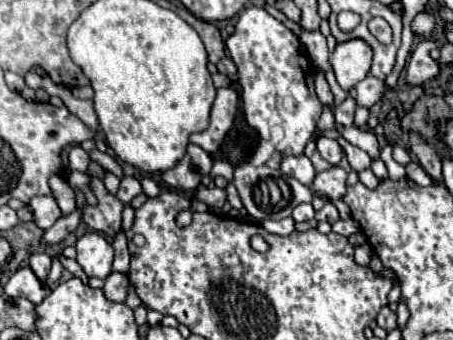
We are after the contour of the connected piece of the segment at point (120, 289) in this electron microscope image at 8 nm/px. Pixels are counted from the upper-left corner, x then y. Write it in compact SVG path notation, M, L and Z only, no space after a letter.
M113 271L113 273L105 279L103 291L105 291L105 297L109 297L111 301L123 303L125 297L127 297L127 291L129 291L129 277L127 277L127 273Z

